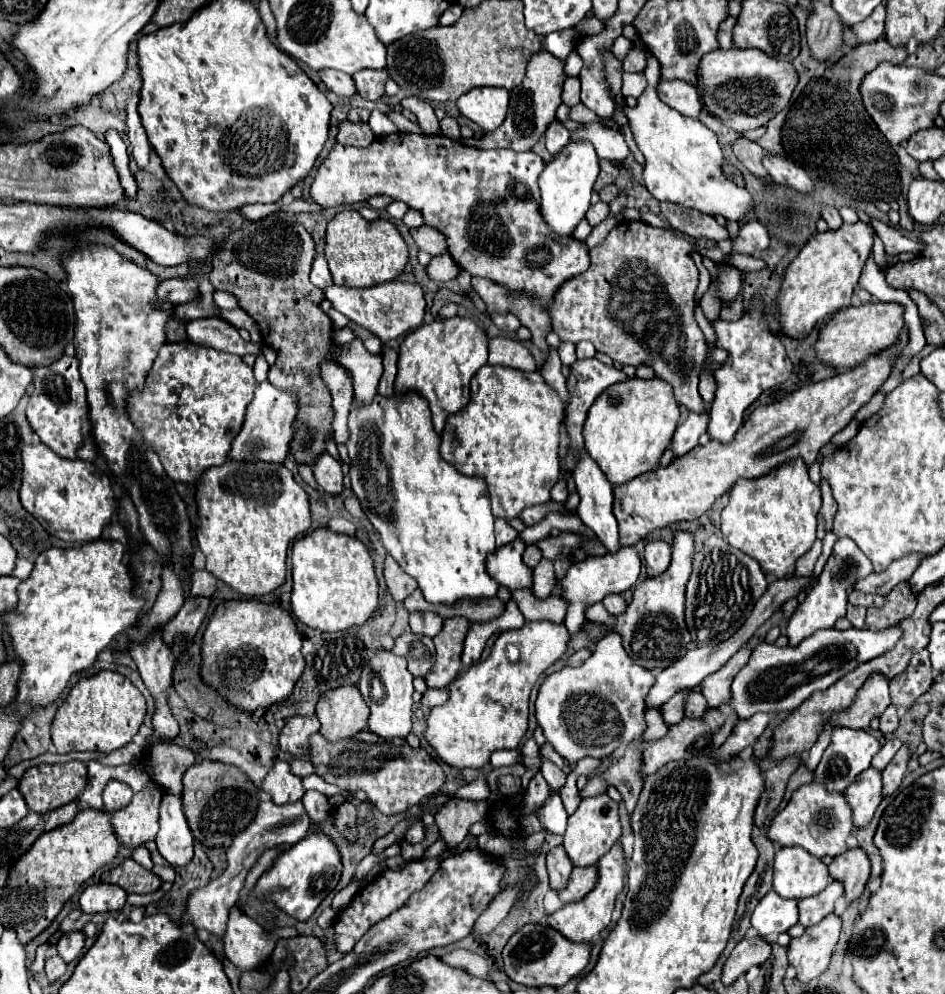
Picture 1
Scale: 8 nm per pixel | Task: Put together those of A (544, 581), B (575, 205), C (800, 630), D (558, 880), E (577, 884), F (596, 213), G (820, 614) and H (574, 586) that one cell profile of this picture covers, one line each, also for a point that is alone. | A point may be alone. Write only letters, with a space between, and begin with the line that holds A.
A
B
C G
D
E
F
H

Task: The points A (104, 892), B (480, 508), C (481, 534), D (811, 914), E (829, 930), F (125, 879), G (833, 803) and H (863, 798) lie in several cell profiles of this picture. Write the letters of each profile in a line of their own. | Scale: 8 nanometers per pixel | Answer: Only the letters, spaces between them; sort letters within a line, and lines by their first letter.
A
B C
D
E
F
G
H

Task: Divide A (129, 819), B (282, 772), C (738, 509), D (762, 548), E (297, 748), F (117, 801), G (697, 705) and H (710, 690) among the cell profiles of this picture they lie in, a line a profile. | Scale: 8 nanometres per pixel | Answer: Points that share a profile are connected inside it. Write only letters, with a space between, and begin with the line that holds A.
A
B
C D
E
F
G
H

